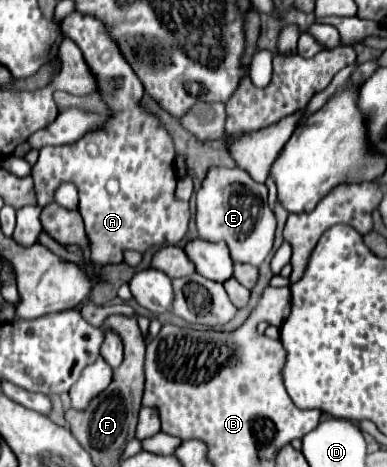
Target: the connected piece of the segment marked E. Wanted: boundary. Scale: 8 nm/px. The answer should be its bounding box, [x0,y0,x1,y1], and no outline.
[196,167,276,267]

